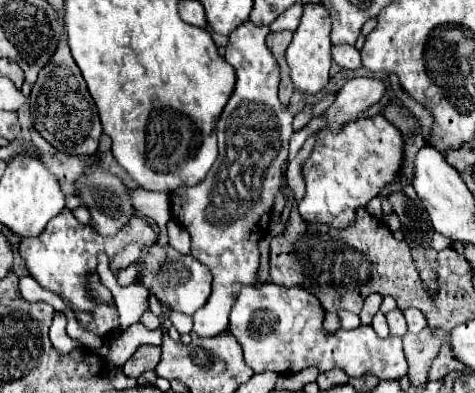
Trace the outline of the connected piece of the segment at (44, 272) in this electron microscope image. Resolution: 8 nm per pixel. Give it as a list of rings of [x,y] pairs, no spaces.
[[[62,209],[54,219],[48,221],[42,235],[26,237],[26,239],[20,241],[20,255],[26,261],[26,267],[28,267],[30,275],[42,287],[58,293],[64,299],[64,303],[68,303],[72,309],[88,309],[92,313],[94,319],[86,329],[94,331],[100,337],[106,337],[108,333],[112,333],[118,327],[118,311],[116,311],[116,307],[98,305],[88,297],[86,273],[96,269],[98,253],[108,253],[108,257],[112,259],[122,247],[126,247],[132,241],[138,241],[144,247],[150,247],[156,241],[156,233],[152,231],[152,227],[142,217],[130,219],[130,225],[126,225],[114,237],[102,237],[90,225],[80,225],[74,219],[70,209]]]

